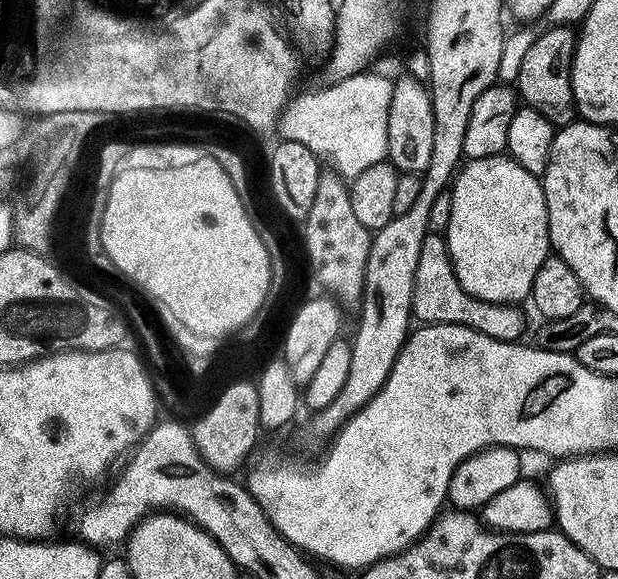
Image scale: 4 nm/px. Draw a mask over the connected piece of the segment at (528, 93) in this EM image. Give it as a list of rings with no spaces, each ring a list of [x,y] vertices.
[[[547,26],[532,41],[532,49],[524,53],[524,61],[520,61],[520,73],[516,80],[516,91],[521,102],[527,107],[536,109],[555,128],[566,127],[576,119],[574,90],[572,89],[572,65],[574,64],[574,44],[576,31],[573,26]]]

